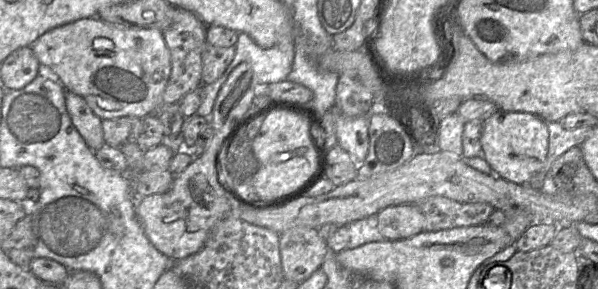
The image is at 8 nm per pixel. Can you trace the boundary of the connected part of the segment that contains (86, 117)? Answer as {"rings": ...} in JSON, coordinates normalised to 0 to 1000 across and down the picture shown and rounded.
{"rings":[[[109,311],[109,360],[117,412],[156,522],[174,498],[171,415],[162,405],[147,367],[139,336]]]}

